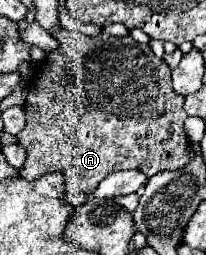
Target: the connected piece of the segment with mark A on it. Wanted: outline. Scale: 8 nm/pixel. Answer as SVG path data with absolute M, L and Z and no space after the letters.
M60 25L50 33L58 41L58 49L46 53L44 63L40 63L38 73L28 83L28 97L24 103L26 127L16 135L18 143L26 149L26 161L20 169L24 179L34 181L44 173L58 171L66 179L66 193L84 191L90 195L98 183L114 171L138 169L152 177L160 171L182 169L190 163L190 139L182 129L188 117L184 111L186 99L174 93L170 67L152 53L150 45L136 43L130 35L112 37L100 33L88 37Z

